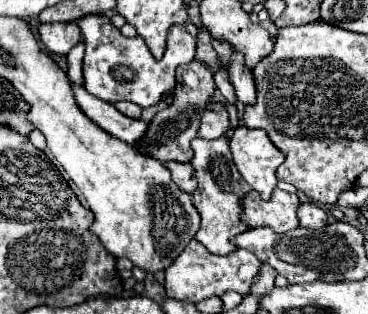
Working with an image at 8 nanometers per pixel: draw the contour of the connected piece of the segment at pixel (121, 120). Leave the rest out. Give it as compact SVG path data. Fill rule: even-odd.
M71 82L71 90L73 90L77 106L83 110L83 114L89 120L93 120L99 128L109 132L111 136L127 142L129 146L135 146L135 142L139 142L139 138L143 138L143 130L147 128L147 124L143 120L127 118L111 102L101 102L97 96L89 94L83 86L77 86Z

